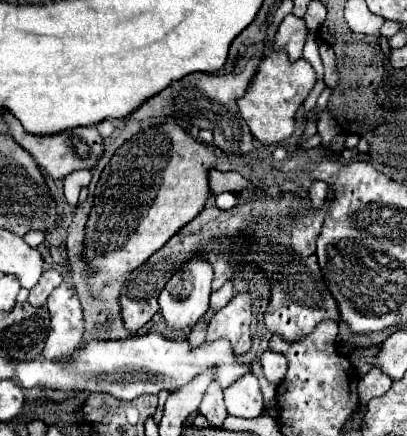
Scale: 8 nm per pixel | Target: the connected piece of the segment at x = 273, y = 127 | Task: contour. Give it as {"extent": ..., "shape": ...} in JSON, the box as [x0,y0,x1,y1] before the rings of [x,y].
{"extent":[238,50,316,146],"shape":[[[272,50],[270,54],[266,54],[256,76],[252,78],[248,92],[244,94],[244,98],[238,100],[240,114],[250,126],[254,138],[264,146],[288,140],[294,132],[296,112],[308,98],[314,84],[316,84],[316,72],[304,58],[290,62],[284,52]]]}

